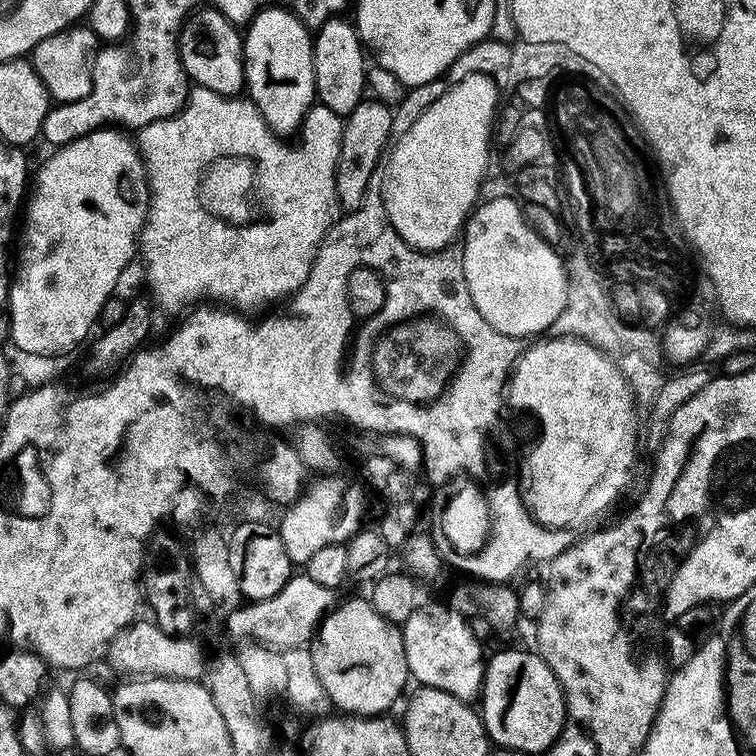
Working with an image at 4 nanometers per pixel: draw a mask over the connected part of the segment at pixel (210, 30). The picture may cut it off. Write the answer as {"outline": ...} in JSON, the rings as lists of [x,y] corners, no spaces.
{"outline":[[[205,6],[193,12],[184,21],[184,27],[180,30],[180,57],[188,79],[195,87],[214,90],[214,94],[222,94],[233,98],[239,97],[245,91],[244,36],[241,29],[237,25],[231,24],[217,8]]]}

